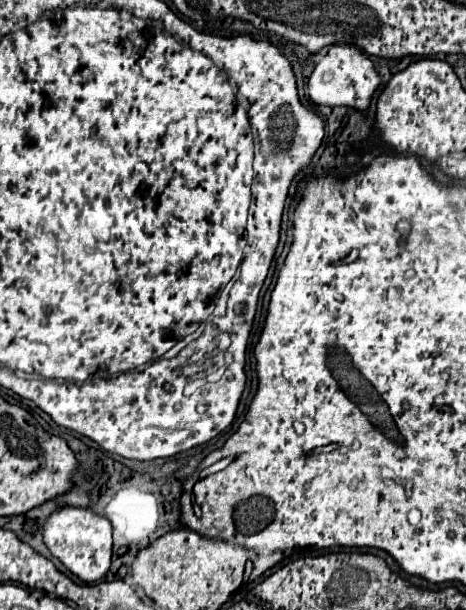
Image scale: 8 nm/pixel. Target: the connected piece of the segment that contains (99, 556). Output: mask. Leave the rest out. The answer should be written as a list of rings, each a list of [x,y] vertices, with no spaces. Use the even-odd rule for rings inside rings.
[[[66,505],[46,517],[42,527],[42,539],[48,551],[64,563],[64,567],[74,573],[84,583],[100,581],[110,569],[112,559],[112,525],[106,517],[94,513],[86,507]]]

